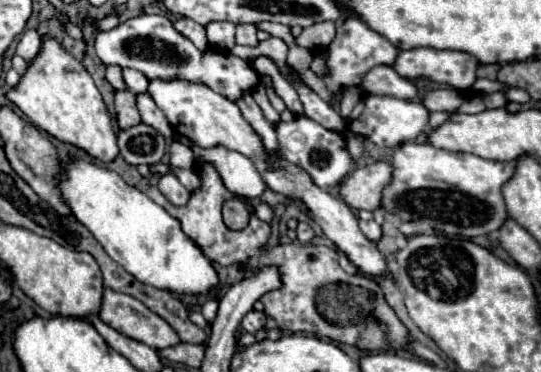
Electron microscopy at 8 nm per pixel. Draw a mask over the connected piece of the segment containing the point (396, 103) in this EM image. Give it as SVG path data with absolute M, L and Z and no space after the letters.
M365 94L353 108L351 116L347 118L347 124L351 132L369 138L379 148L395 148L409 140L419 138L427 130L429 110L423 106L423 102L417 100L413 102L413 100L399 100L393 96Z

